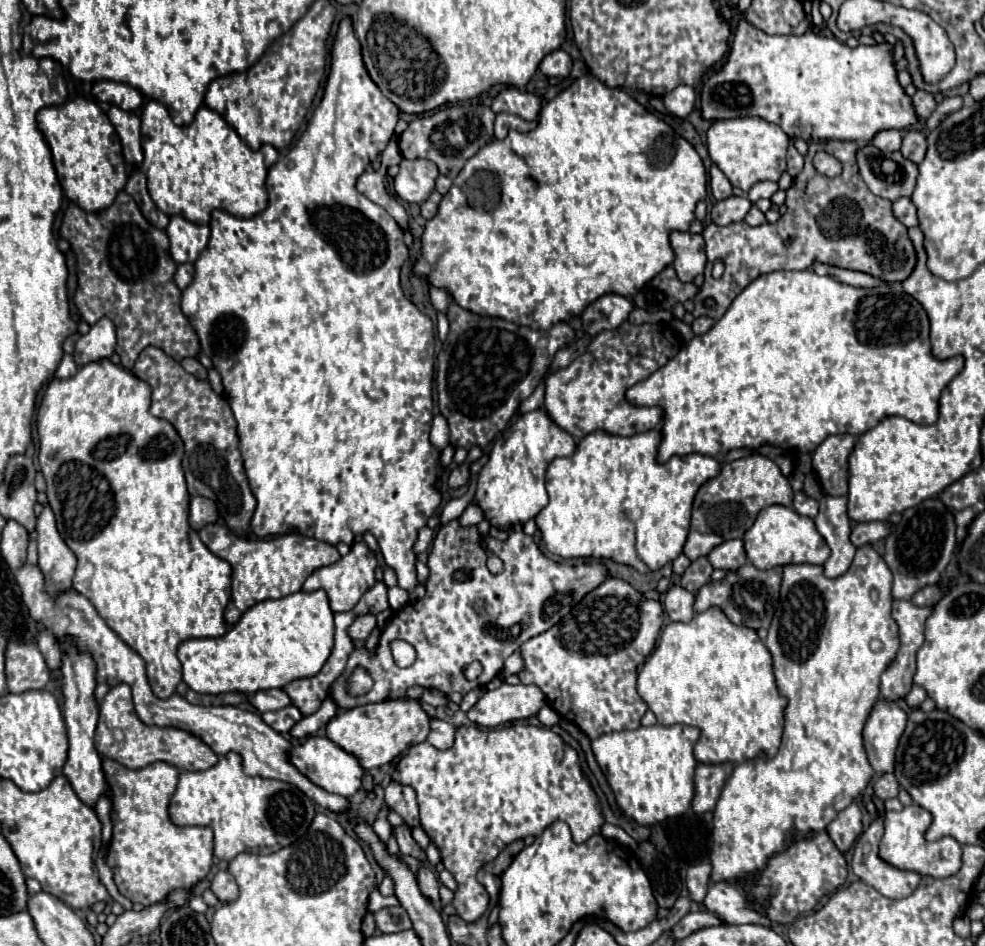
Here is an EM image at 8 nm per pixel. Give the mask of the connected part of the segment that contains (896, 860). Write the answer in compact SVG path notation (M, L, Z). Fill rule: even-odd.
M910 804L900 812L886 812L884 816L884 836L880 842L880 856L888 864L900 870L912 870L920 876L932 878L948 878L954 876L962 868L962 846L956 838L944 836L938 842L928 842L924 838L926 830L932 824L932 814L918 804Z

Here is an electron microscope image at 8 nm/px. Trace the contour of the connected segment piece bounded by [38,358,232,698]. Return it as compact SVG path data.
M108 358L84 364L72 378L60 380L54 378L50 380L46 394L42 398L42 404L38 408L38 436L40 436L40 470L46 478L46 496L48 496L48 504L56 514L56 524L58 524L58 532L64 538L64 542L68 544L68 548L76 554L78 558L78 566L76 566L76 574L74 574L74 590L82 592L98 610L98 614L104 618L104 622L132 648L136 650L144 662L146 662L146 670L148 670L148 680L152 686L152 692L158 698L170 698L178 686L178 682L182 680L182 666L180 660L176 656L178 644L188 640L188 638L204 638L204 636L222 636L228 630L228 624L224 620L224 608L230 600L230 582L232 582L232 566L218 558L216 554L212 554L200 540L200 536L196 534L196 540L190 540L192 528L188 524L188 506L190 506L190 494L186 488L186 480L184 480L184 470L182 470L182 458L184 458L184 446L182 446L182 438L178 436L176 428L164 420L164 418L156 418L150 414L150 404L152 404L152 388L150 384L146 384L144 380L140 380L138 376L134 376L132 372L128 372L126 368L114 364Z

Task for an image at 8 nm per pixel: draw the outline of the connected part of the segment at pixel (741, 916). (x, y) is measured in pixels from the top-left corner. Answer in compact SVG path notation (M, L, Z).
M714 882L708 888L704 906L708 912L714 912L724 918L728 924L760 924L766 928L770 926L768 918L748 908L744 892L730 882Z

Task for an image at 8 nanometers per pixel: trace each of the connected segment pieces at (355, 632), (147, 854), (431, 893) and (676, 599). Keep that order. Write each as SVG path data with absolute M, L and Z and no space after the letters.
M364 614L364 616L358 616L354 620L354 624L350 626L350 638L352 640L366 640L372 632L372 628L376 626L376 616L374 614Z
M102 758L102 768L106 774L106 782L114 794L112 810L114 810L114 838L110 844L110 854L106 858L106 864L110 866L114 874L114 882L122 896L126 896L132 902L140 902L144 906L162 902L172 890L176 888L194 888L198 882L206 878L210 872L214 854L214 842L212 842L212 830L208 826L176 826L168 816L168 802L176 790L178 784L178 768L166 762L154 762L140 770L130 770L116 760Z
M422 864L422 866L420 866L420 870L418 870L418 874L416 874L416 878L418 878L420 892L422 892L426 898L430 898L430 900L438 906L438 904L440 904L440 898L438 898L440 882L438 882L436 874L432 872L432 868L430 868L430 866L426 866L426 864Z
M670 586L664 596L664 608L670 620L674 622L690 622L694 618L694 594L684 590L682 586Z

